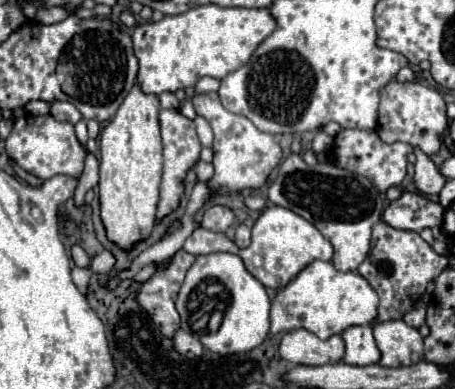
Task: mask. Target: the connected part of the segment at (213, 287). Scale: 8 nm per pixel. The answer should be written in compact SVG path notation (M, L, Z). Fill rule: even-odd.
M232 253L198 255L196 263L186 273L184 285L176 299L176 309L182 317L182 329L196 335L198 341L212 353L232 355L244 353L264 343L270 329L270 299L264 285L254 279L242 259ZM220 311L222 321L216 331L210 329L212 315Z

